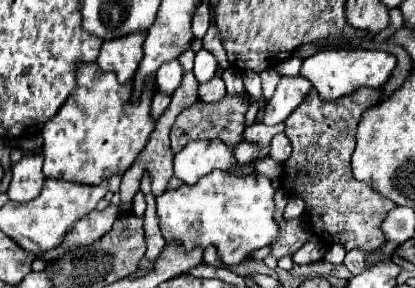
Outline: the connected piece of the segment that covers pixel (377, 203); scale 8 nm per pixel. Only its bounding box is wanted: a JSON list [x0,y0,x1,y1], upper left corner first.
[281,88,397,252]

